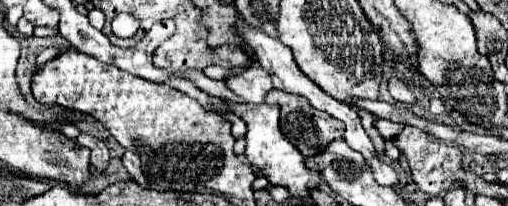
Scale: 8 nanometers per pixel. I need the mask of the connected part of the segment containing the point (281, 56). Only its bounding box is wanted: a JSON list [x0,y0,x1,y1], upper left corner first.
[235,16,399,186]

